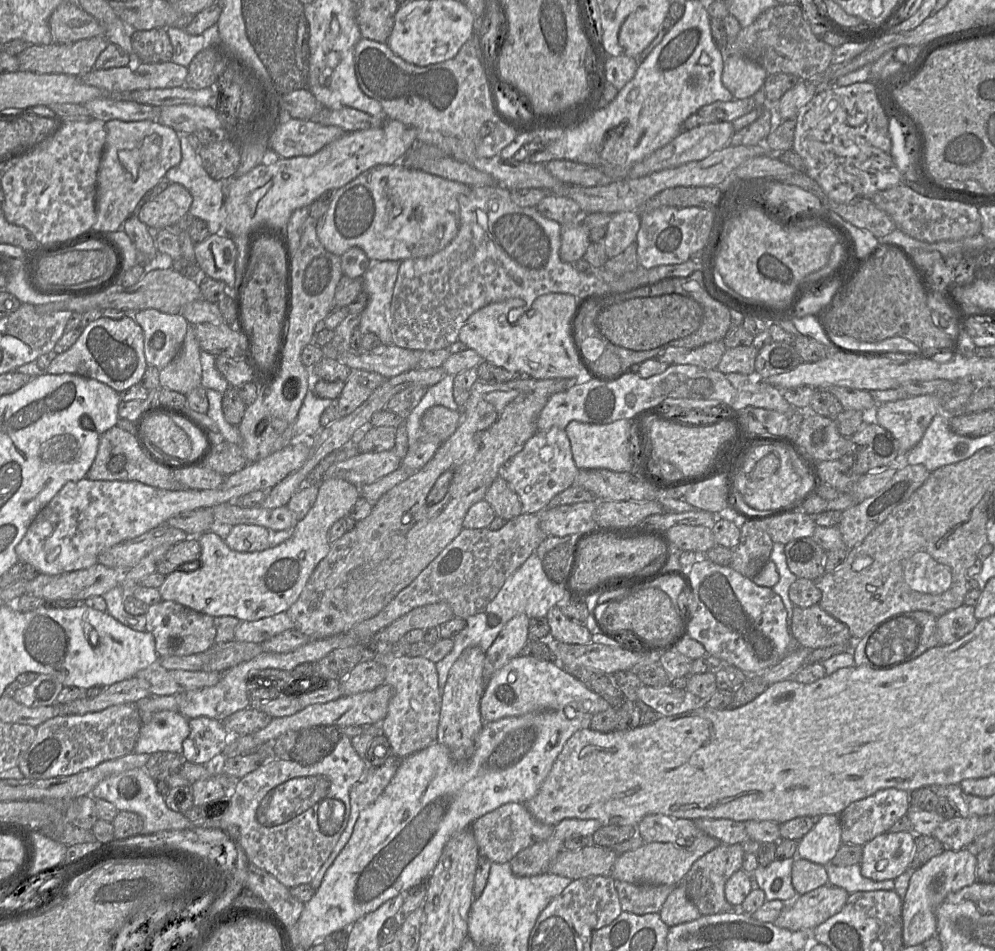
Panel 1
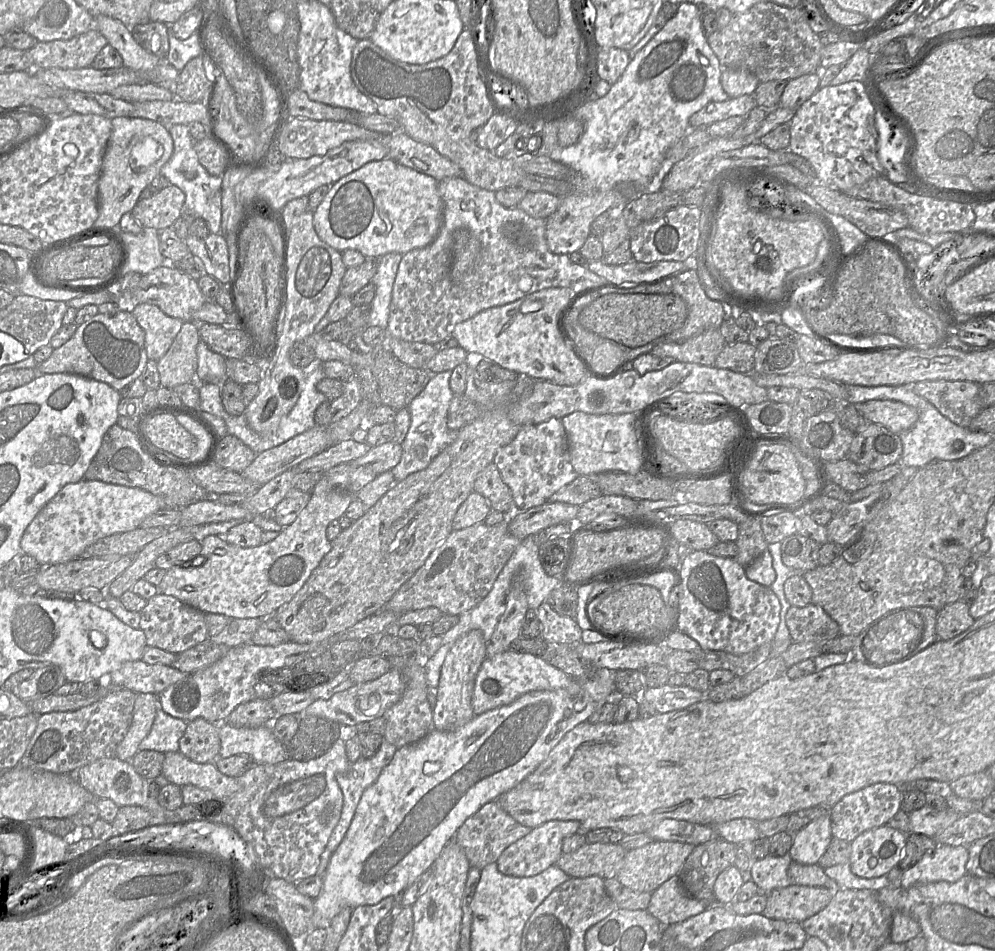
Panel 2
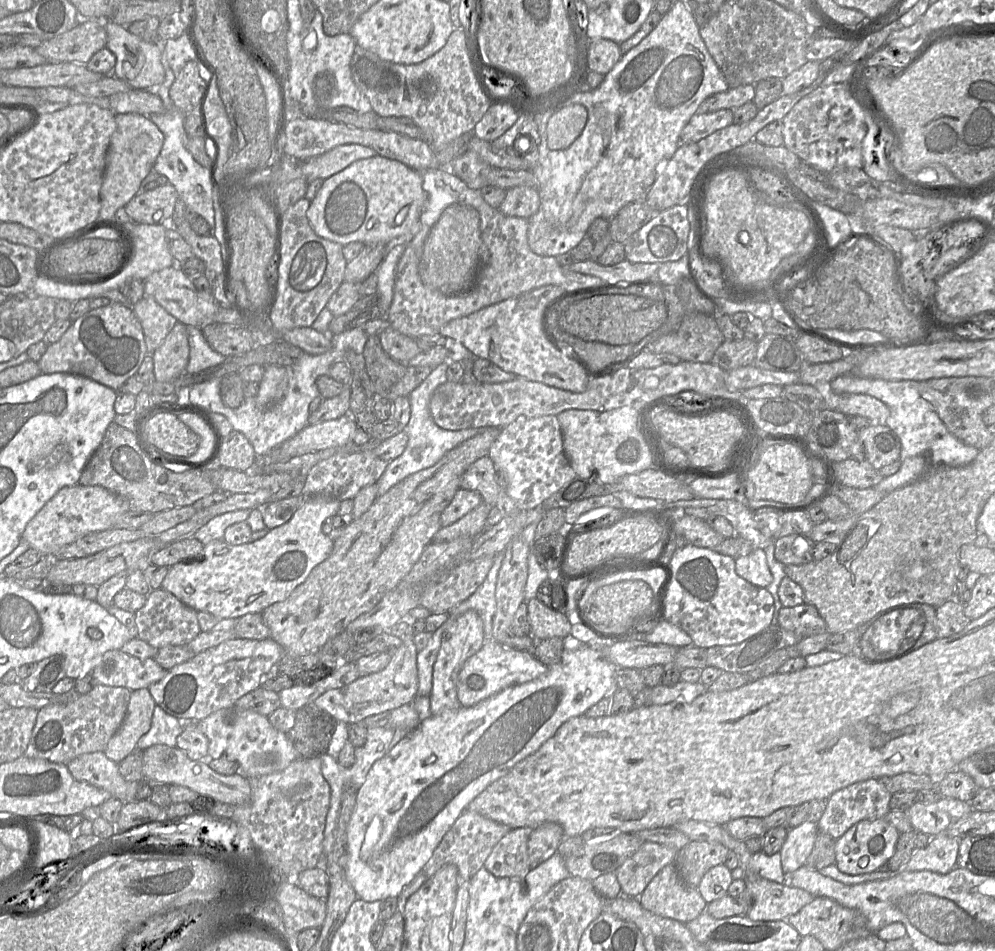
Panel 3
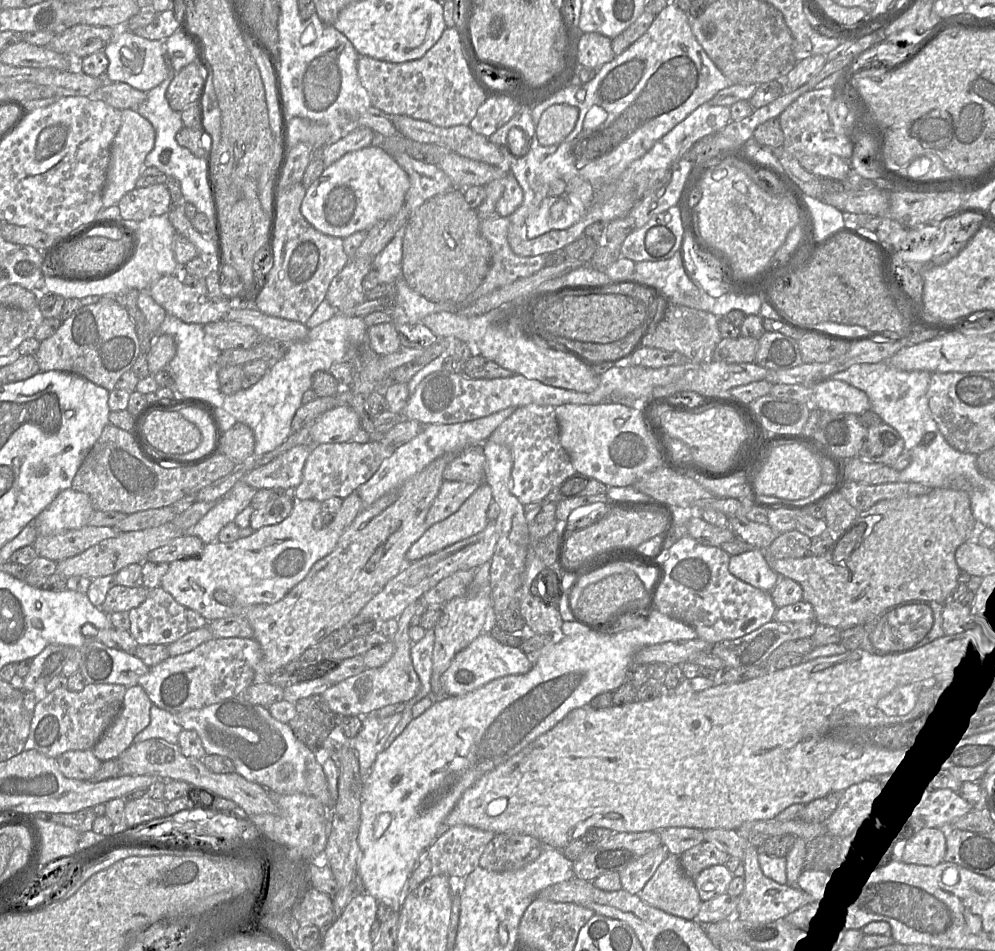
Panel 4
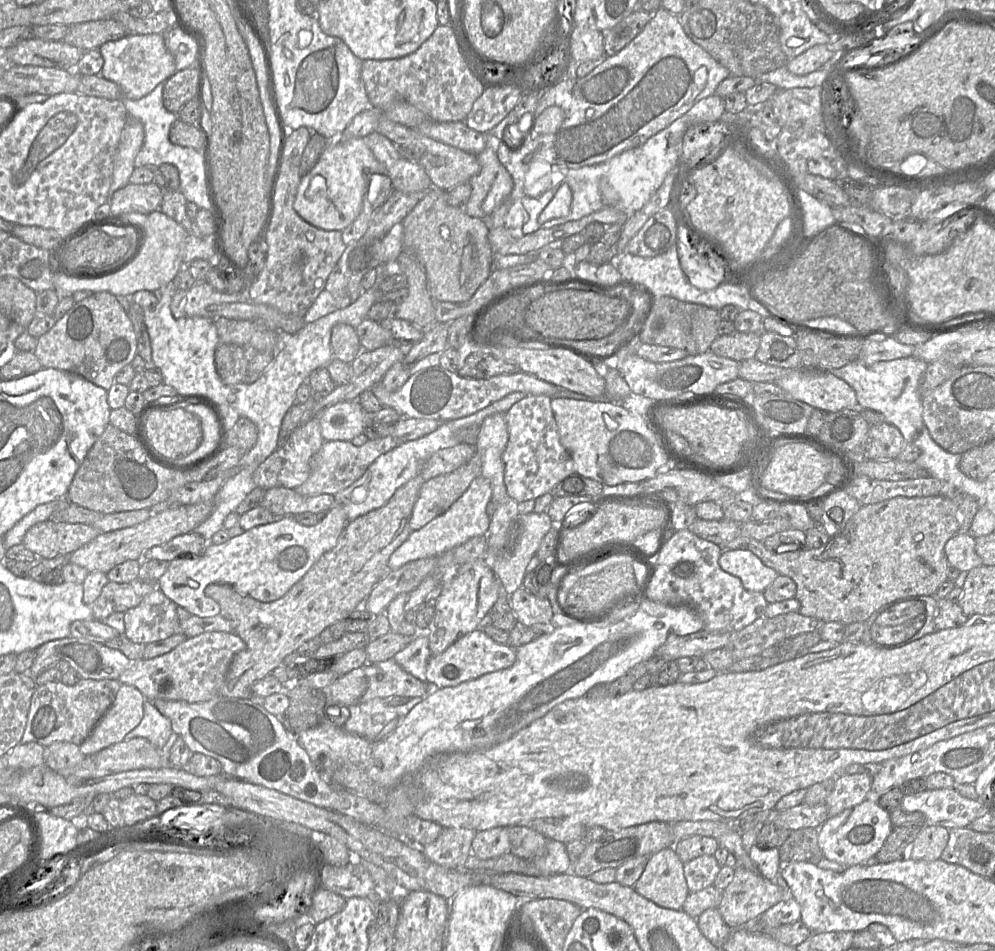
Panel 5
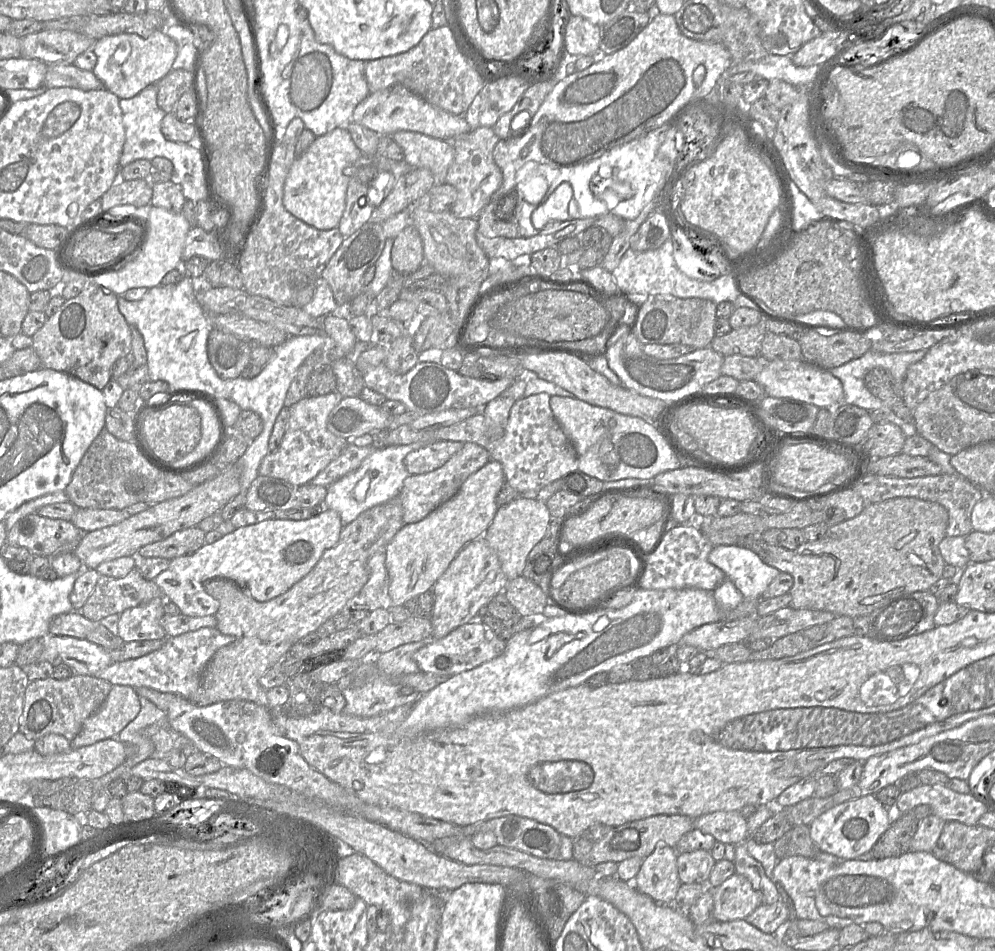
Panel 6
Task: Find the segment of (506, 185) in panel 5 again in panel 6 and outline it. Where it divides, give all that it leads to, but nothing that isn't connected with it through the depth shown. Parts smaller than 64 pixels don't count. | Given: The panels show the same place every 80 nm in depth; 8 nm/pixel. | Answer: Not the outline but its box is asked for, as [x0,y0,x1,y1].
[444,127,503,218]

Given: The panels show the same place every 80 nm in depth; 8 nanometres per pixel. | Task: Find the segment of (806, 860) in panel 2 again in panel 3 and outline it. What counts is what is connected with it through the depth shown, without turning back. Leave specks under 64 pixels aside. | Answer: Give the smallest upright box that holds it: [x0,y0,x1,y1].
[779,822,819,885]

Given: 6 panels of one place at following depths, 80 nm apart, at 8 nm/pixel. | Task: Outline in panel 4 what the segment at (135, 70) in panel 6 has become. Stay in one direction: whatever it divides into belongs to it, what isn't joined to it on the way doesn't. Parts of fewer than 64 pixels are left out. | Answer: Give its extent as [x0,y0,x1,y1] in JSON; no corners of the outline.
[103,27,169,92]

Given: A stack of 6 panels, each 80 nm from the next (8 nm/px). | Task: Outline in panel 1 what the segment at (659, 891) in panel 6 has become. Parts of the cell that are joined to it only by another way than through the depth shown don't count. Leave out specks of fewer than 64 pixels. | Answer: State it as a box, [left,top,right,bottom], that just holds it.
[659,884,701,927]

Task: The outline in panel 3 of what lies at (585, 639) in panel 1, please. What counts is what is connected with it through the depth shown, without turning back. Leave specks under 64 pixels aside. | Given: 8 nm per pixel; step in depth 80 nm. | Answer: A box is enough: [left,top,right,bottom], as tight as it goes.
[527,599,572,639]

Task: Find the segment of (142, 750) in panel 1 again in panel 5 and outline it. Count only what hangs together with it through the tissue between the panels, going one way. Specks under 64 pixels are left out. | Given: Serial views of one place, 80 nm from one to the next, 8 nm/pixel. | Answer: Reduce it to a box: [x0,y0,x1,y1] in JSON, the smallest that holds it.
[124,699,177,752]

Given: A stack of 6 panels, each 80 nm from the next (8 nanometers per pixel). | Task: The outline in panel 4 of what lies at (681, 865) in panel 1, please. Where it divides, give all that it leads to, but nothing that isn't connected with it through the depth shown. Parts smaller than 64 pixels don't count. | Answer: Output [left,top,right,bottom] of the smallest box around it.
[618,845,668,894]

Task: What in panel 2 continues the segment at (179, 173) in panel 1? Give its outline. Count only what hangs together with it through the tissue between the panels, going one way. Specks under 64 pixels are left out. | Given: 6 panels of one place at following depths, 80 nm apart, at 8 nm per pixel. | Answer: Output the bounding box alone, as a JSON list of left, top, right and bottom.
[160,124,222,234]

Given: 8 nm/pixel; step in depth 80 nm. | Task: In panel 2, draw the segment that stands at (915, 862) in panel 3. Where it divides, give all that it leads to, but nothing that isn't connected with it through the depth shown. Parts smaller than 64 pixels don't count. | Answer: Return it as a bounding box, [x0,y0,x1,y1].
[901,844,968,888]

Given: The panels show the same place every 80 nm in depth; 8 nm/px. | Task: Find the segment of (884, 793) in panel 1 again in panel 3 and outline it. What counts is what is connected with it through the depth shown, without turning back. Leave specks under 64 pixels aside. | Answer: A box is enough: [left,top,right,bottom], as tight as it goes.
[817,779,892,840]

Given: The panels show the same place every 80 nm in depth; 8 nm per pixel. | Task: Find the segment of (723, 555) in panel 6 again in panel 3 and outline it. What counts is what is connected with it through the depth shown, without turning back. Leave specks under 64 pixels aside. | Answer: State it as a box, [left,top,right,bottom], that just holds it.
[735,549,773,588]

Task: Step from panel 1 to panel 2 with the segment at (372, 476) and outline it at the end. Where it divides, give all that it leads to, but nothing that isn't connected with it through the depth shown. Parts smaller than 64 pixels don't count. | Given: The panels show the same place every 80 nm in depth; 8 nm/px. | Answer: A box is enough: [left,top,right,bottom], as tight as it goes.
[348,440,402,475]

